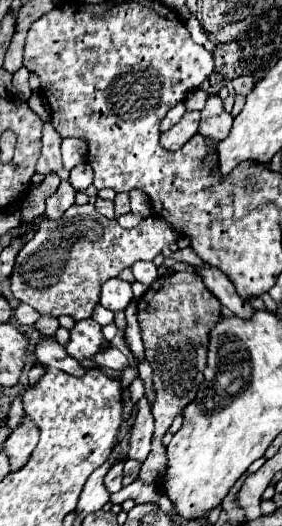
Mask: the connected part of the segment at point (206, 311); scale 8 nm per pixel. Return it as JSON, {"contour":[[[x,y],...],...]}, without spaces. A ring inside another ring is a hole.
{"contour":[[[173,272],[169,276],[161,276],[145,292],[139,302],[137,316],[141,326],[141,338],[145,344],[145,356],[153,368],[153,384],[157,392],[157,400],[151,406],[155,418],[153,448],[141,466],[139,478],[147,484],[155,484],[161,480],[167,468],[165,448],[161,440],[173,424],[175,416],[179,416],[183,408],[193,402],[199,384],[203,382],[209,332],[215,322],[221,320],[221,302],[207,290],[197,272]]]}

